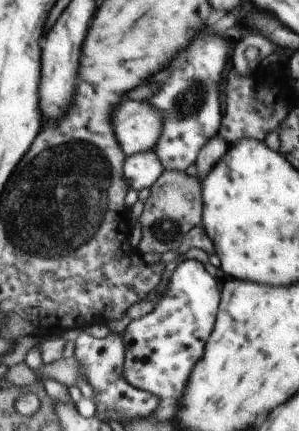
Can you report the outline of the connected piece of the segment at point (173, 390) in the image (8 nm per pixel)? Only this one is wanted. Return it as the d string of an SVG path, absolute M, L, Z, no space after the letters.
M185 259L170 274L166 293L157 299L154 310L132 320L126 327L123 336L127 345L125 379L133 387L155 394L162 401L178 401L193 366L202 358L219 304L217 281L205 270L204 263Z

